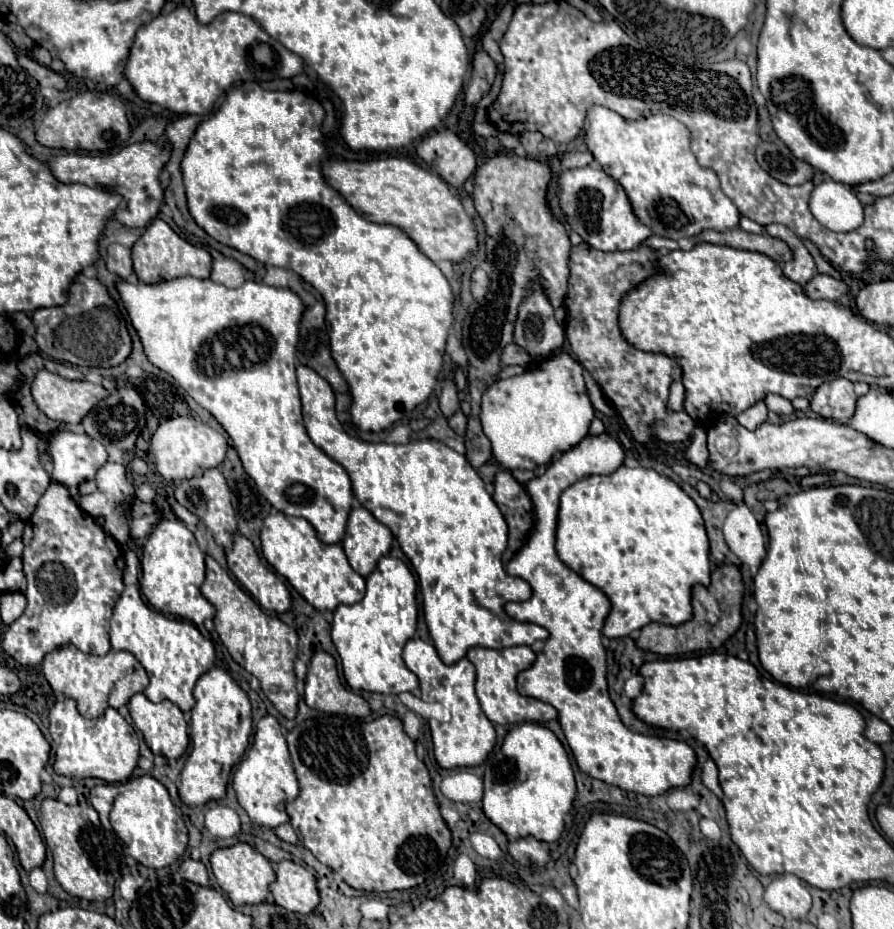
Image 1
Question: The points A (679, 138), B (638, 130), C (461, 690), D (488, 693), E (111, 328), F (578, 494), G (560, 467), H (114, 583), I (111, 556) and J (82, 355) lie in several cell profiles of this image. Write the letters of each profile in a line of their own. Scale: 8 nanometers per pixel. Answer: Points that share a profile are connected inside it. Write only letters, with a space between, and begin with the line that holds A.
A B
C
D
E J
F
G
H I

